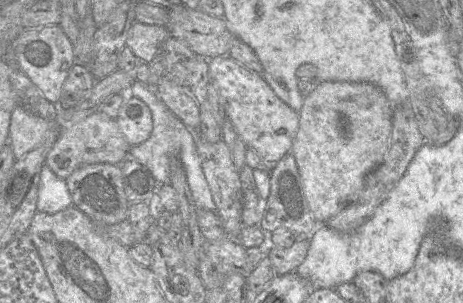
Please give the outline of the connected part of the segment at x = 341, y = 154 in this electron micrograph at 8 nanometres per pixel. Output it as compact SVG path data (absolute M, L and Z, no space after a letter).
M319 82L304 98L299 127L291 153L295 158L310 211L319 225L325 225L361 192L365 179L383 161L390 148L392 107L385 93L368 82Z

